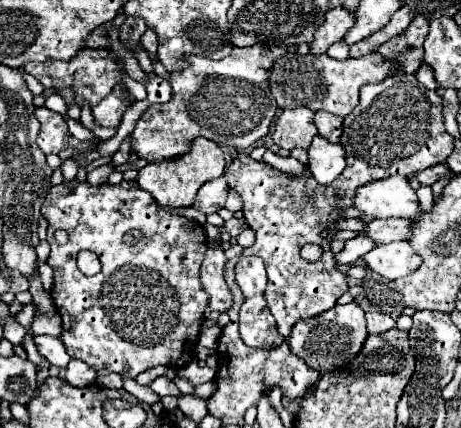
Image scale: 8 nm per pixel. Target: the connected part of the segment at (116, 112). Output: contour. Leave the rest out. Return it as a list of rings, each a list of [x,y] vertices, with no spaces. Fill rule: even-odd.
[[[114,86],[112,94],[108,94],[100,104],[92,108],[94,124],[104,126],[104,128],[118,128],[118,124],[124,118],[124,112],[130,110],[130,102],[126,102],[126,90],[122,86]]]

